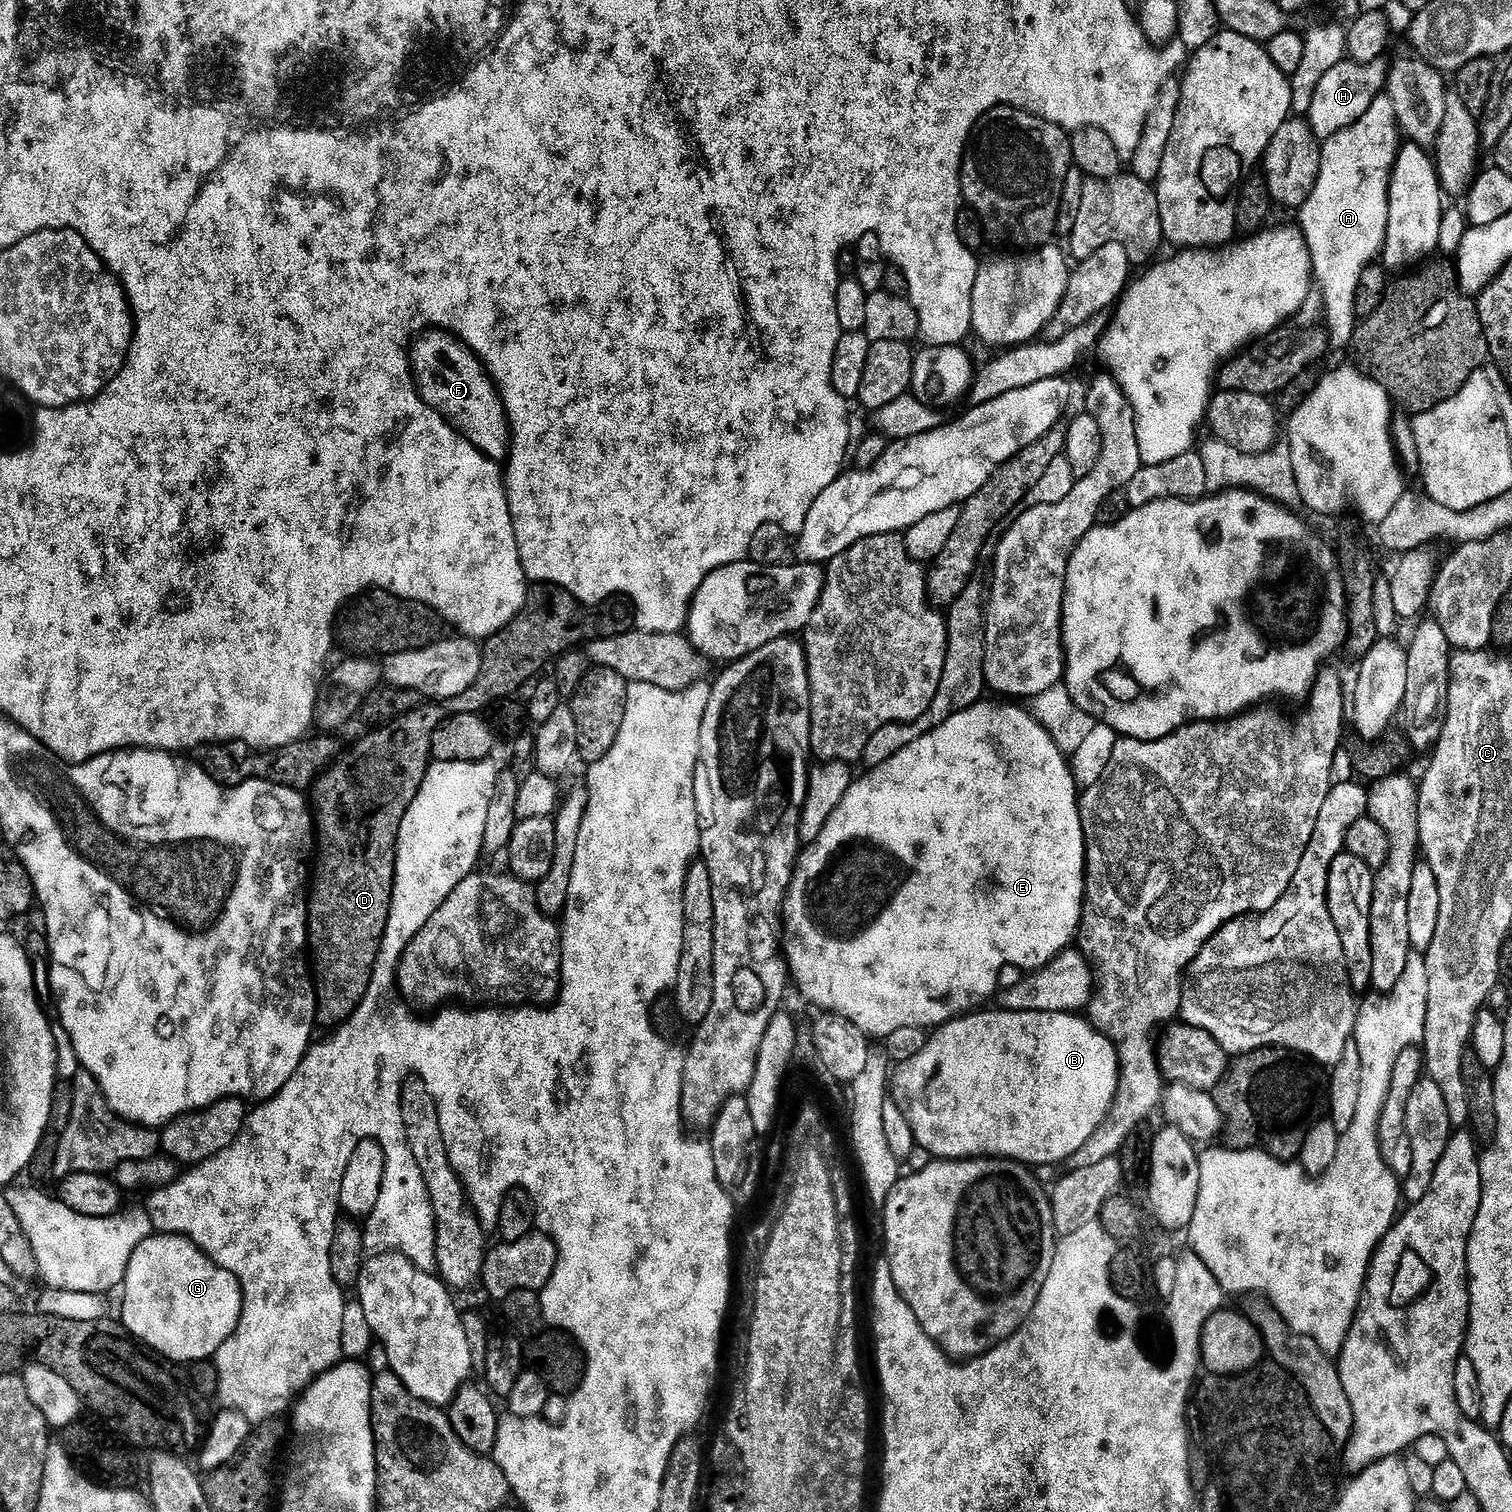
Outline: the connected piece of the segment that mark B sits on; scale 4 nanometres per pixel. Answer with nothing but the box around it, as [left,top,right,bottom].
[890,1010,1119,1166]

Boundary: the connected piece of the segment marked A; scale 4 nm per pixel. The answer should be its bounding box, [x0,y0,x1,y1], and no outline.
[1298,128,1388,350]

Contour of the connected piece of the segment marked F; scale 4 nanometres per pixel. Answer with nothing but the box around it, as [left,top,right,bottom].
[410,330,510,457]

